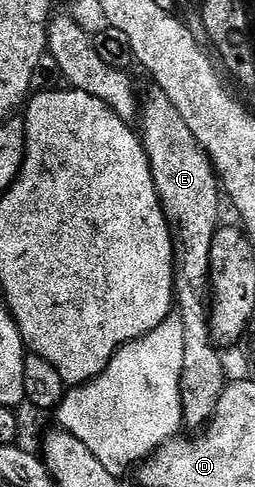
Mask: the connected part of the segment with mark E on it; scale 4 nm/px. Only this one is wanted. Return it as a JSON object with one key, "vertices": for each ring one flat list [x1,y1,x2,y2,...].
{"vertices":[[150,87,150,90,146,93,146,98,143,101,141,98,140,117,141,113,140,140,143,150,146,152,146,159,150,164,150,174,154,180,154,186,158,192,166,222,170,225,170,235,174,239,174,303,176,316,181,319,184,327,184,371,180,383,182,420,187,430,190,428,198,431,214,416,220,395,226,390,228,384,226,369,222,366,221,355,218,354,221,352,215,346,208,320,208,290,212,285,210,248,216,245,216,234,220,228,220,222,218,222,220,182,209,157,198,146,196,135,192,135,192,131,188,131,188,123,184,123,180,111,176,111,172,99,168,99,168,95,164,95,162,89]]}

